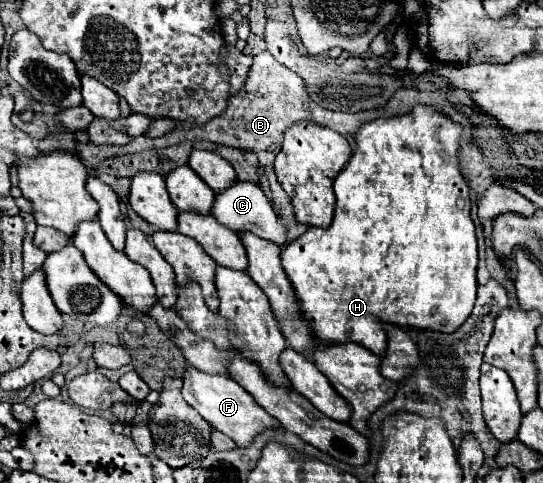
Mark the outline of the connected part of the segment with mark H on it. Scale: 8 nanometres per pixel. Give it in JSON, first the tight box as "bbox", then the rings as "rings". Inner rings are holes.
{"bbox":[281,106,477,356],"rings":[[[415,106],[411,112],[403,116],[391,116],[391,118],[377,118],[371,120],[355,132],[355,148],[347,162],[347,166],[341,170],[341,174],[333,182],[333,190],[337,196],[335,216],[329,228],[309,228],[303,236],[299,236],[295,242],[287,244],[281,252],[283,270],[287,272],[295,294],[299,296],[301,310],[311,326],[315,330],[315,338],[319,342],[357,342],[371,350],[377,356],[385,354],[385,330],[379,326],[381,322],[391,322],[399,326],[411,326],[411,328],[431,328],[439,332],[453,332],[459,328],[467,316],[473,310],[475,296],[477,296],[477,236],[475,226],[471,220],[471,198],[469,198],[469,182],[463,178],[461,166],[459,166],[459,138],[463,134],[463,126],[453,122],[445,112],[437,110],[435,106]]]}

